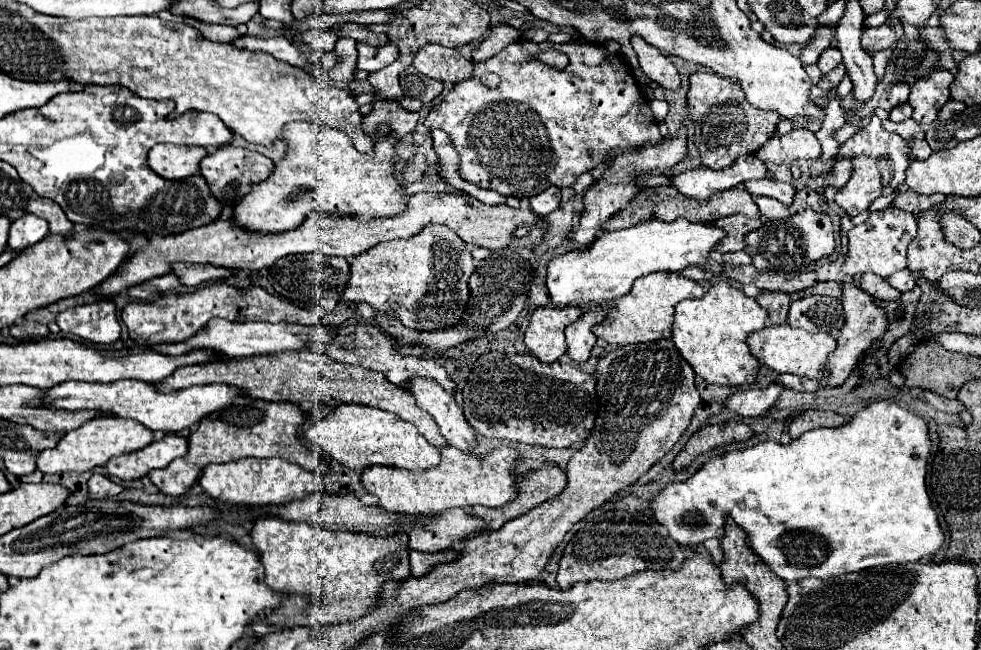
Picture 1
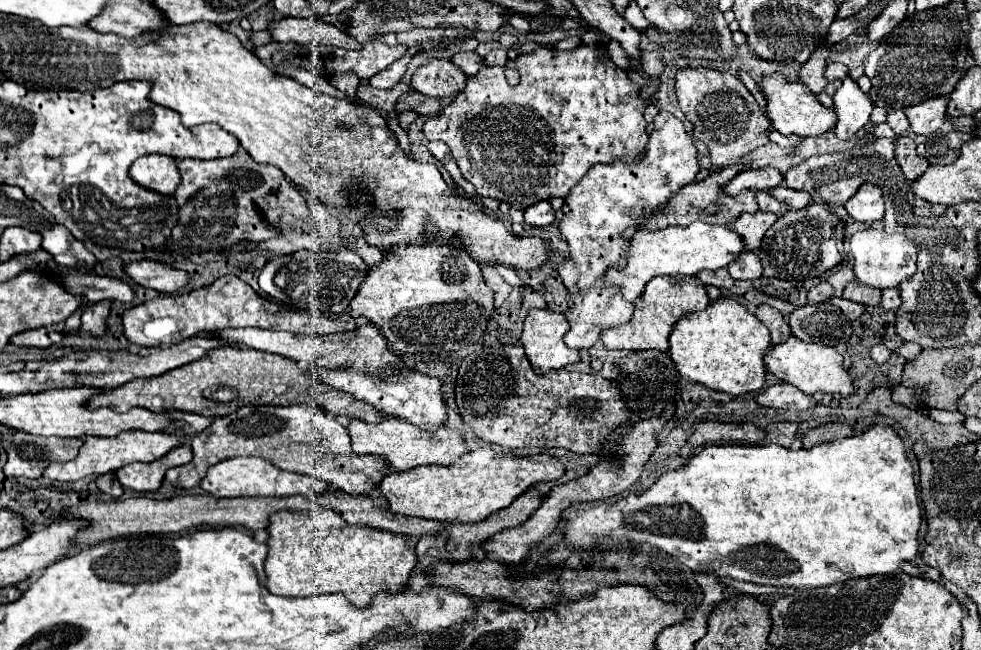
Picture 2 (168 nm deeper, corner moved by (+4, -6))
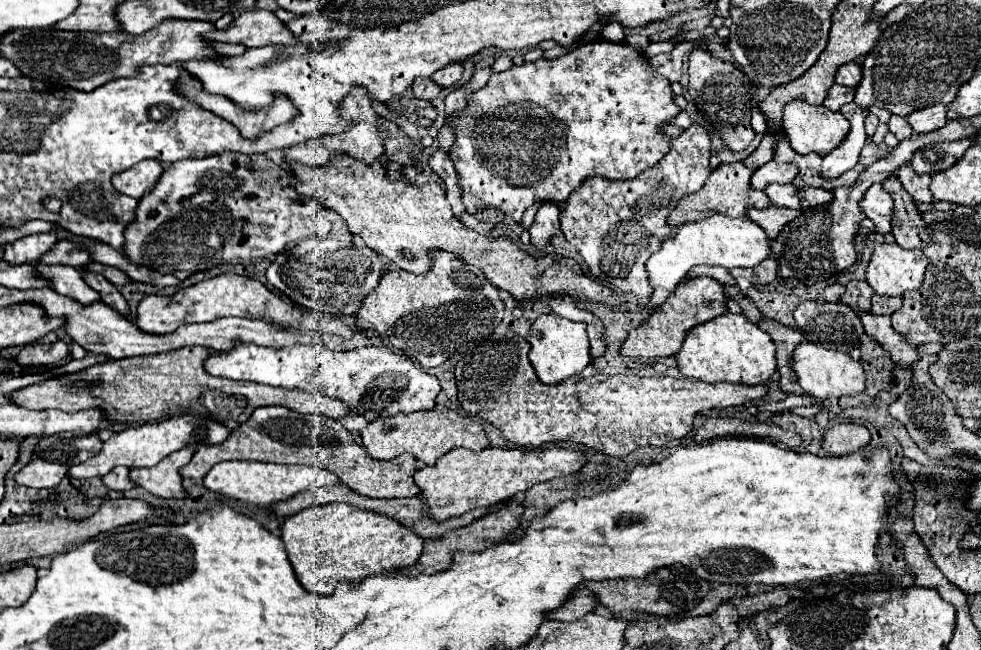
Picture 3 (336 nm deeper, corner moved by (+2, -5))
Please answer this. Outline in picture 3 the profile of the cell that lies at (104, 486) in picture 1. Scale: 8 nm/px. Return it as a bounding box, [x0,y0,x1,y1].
[101,466,133,492]

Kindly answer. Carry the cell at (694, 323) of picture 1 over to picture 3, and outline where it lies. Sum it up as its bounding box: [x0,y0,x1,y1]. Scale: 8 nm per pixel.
[677,312,777,386]

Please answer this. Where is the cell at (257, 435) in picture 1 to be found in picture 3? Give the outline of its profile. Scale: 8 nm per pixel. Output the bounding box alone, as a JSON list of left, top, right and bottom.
[179,406,419,498]

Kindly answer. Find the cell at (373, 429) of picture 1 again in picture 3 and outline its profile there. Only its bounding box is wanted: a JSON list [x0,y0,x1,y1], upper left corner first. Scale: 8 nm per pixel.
[361,404,489,464]

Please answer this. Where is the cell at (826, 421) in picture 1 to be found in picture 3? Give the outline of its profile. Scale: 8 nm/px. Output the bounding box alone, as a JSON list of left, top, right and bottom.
[823,422,869,456]

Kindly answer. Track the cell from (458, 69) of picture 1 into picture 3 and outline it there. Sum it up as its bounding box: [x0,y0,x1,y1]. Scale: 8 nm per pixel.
[413,78,443,100]

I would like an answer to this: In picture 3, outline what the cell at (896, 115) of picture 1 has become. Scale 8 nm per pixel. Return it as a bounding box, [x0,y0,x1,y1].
[889,116,913,140]

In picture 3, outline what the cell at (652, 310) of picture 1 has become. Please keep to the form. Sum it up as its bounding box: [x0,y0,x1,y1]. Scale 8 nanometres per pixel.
[619,278,727,358]

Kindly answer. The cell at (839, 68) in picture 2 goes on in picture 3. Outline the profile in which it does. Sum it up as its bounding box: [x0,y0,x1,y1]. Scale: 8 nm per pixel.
[835,62,861,88]

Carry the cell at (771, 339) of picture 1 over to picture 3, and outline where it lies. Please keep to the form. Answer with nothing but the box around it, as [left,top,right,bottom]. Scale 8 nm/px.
[791,342,865,398]

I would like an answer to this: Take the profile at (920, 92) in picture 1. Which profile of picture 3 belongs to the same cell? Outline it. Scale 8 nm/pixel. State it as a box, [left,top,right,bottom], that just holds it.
[907,106,947,132]

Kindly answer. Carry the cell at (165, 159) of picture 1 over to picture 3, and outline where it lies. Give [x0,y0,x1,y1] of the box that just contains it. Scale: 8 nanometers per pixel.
[113,158,163,200]

